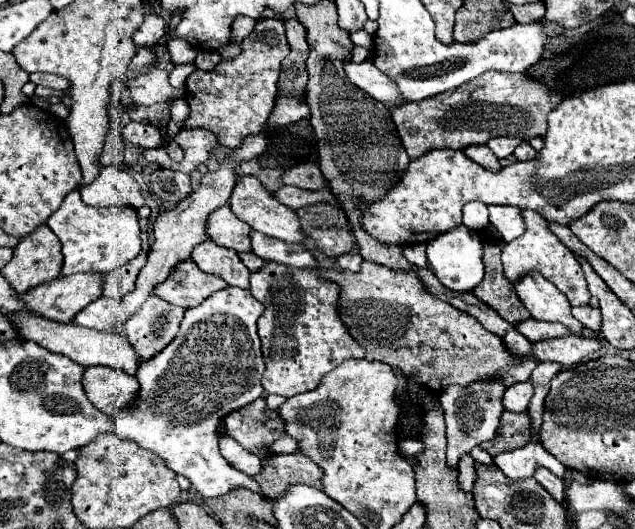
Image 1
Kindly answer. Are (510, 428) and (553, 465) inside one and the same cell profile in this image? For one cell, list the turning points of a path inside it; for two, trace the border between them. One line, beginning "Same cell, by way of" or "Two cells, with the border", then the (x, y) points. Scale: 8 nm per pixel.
Two cells, with the border (494, 457), (498, 456), (498, 454), (509, 452), (510, 450), (516, 450), (516, 448), (523, 448), (526, 444), (529, 444), (534, 438)

